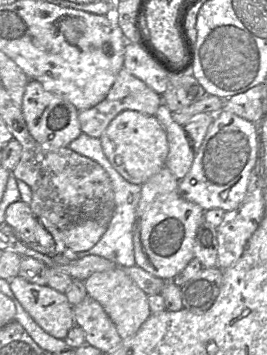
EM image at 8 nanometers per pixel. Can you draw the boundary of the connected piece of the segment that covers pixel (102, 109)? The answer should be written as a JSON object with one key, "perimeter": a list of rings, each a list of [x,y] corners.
{"perimeter":[[[122,68],[107,96],[97,105],[79,111],[80,128],[84,134],[100,138],[111,120],[120,112],[134,110],[143,114],[155,115],[162,103],[161,95]]]}

